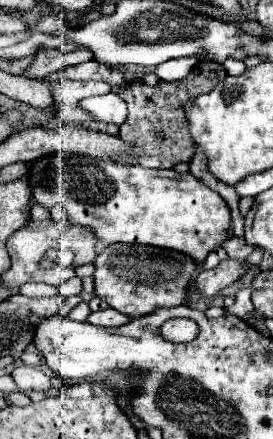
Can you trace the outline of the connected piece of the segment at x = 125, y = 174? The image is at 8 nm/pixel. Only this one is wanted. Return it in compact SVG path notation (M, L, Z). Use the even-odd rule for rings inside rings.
M50 153L28 165L26 181L36 203L48 211L56 203L64 205L68 221L90 231L104 245L152 245L182 251L204 263L208 253L226 239L230 225L230 211L222 197L194 175L178 175L174 169L146 169L86 155Z

